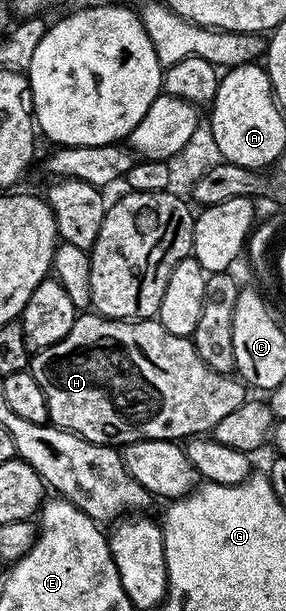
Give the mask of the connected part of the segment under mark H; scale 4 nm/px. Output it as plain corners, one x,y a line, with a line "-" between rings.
88,314
77,315
74,326
70,326
70,334
66,334
66,338
62,338
62,342
54,342
54,346
46,346
46,350
35,353
30,360
30,371
34,382
38,382
38,386
42,386
42,394
46,394
46,406
48,407
48,418
53,428
64,428
67,432
78,434
82,438
86,438
95,444
111,444
113,446
123,446
133,444
134,442
142,442
143,440
174,440
177,442
187,441
189,438
199,437
201,434
211,433
214,426
218,426
218,422
222,422
222,418
226,418
226,414
231,414
234,410
238,410
238,406
242,406
246,399
245,385
241,383
235,375
225,374
223,372
215,372
210,370
210,366
206,366
206,362
202,362
202,358
198,358
196,347
192,344
191,339
187,336
179,336
178,334
170,334
170,330
166,330
166,326
162,326
159,319
151,320
111,320
99,314
91,314
92,316
84,316

